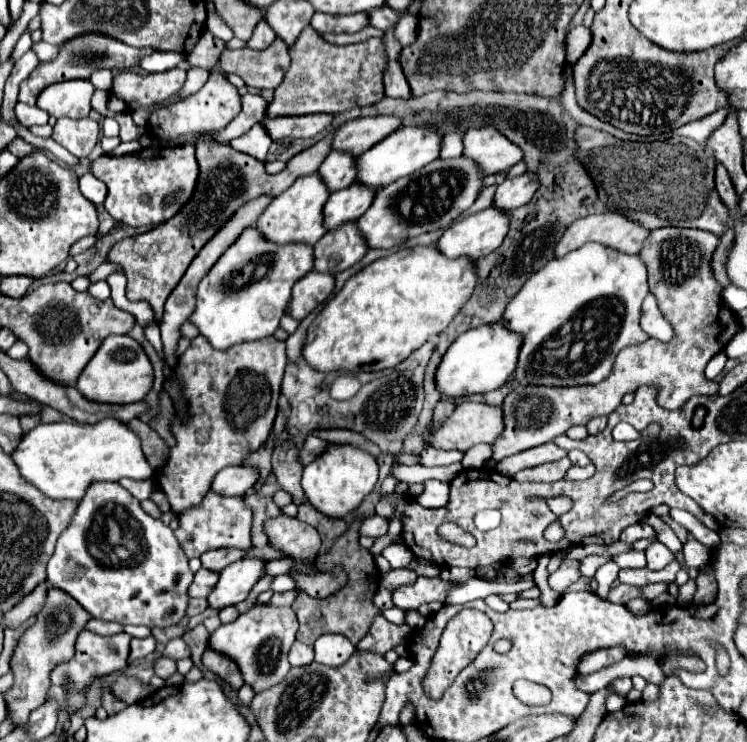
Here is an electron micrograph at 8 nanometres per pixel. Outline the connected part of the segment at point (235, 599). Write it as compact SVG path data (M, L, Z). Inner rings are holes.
M258 558L238 560L226 566L220 572L218 584L214 586L212 594L208 596L208 606L214 610L222 610L226 606L234 606L242 602L252 586L264 576L264 562Z

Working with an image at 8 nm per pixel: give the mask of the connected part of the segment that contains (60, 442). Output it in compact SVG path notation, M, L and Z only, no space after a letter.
M104 418L98 424L58 422L40 424L24 434L20 446L10 454L20 476L54 500L80 500L94 480L134 478L146 480L154 474L152 466L140 452L140 438L126 424Z

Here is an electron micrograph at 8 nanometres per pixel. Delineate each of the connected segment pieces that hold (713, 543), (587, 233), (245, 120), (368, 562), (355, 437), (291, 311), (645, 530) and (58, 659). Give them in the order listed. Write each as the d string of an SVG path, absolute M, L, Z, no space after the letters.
M672 508L670 516L679 524L687 528L696 540L703 545L714 549L720 544L720 538L717 532L708 529L694 515L685 511Z
M604 212L580 218L568 226L568 230L562 234L560 242L556 244L554 258L562 258L564 254L588 244L588 242L600 242L608 248L614 248L624 254L638 254L642 248L642 242L650 230L642 228L640 224L628 220L626 216L618 212Z
M244 94L242 96L242 112L220 132L212 132L216 136L218 142L230 142L232 138L242 136L244 132L248 132L256 122L264 120L264 112L266 112L268 102L260 96L260 94Z
M364 514L364 516L356 518L350 524L350 530L336 540L332 550L328 550L326 554L316 558L320 572L330 572L334 568L342 568L346 572L348 582L338 590L338 594L332 594L328 598L312 598L308 594L298 594L294 598L292 610L296 612L298 622L300 622L300 628L296 632L296 640L298 642L314 646L316 638L320 638L322 634L334 632L334 634L344 634L352 644L358 644L366 636L366 632L370 630L372 620L382 614L382 610L376 608L376 604L372 602L374 600L372 596L378 590L380 572L376 568L374 556L366 548L362 548L358 544L358 526L360 526L362 518L366 518L366 516L370 516L370 514Z
M320 430L320 432L312 432L312 434L320 436L320 438L328 440L328 442L332 442L332 444L336 442L336 444L352 444L352 446L358 446L358 448L370 452L374 458L378 458L380 452L382 452L378 446L374 446L372 442L368 442L364 436L360 436L356 432L350 432L350 430Z
M314 270L308 272L292 288L292 302L288 302L286 314L292 316L294 320L306 318L318 304L322 304L330 296L326 292L328 290L332 292L332 288L334 288L334 276L320 274Z
M636 524L636 526L630 526L628 530L624 530L624 536L622 540L628 540L628 542L634 542L634 536L640 536L640 538L648 538L654 534L654 528L648 526L648 524Z
M52 586L48 588L48 600L46 600L42 612L38 614L38 622L24 632L24 636L20 638L20 642L14 650L12 662L10 662L10 666L14 670L14 686L6 692L6 700L8 700L8 708L10 708L8 716L14 720L16 726L26 724L30 712L46 702L46 692L50 688L50 672L58 664L68 662L72 658L76 636L82 632L84 624L90 618L92 616L68 594L64 594L62 590L52 588Z

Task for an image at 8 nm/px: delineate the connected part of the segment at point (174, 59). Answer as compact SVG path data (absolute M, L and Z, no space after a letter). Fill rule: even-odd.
M154 52L146 58L142 58L140 68L144 68L146 72L164 72L168 68L178 66L188 54L168 54L168 52Z

